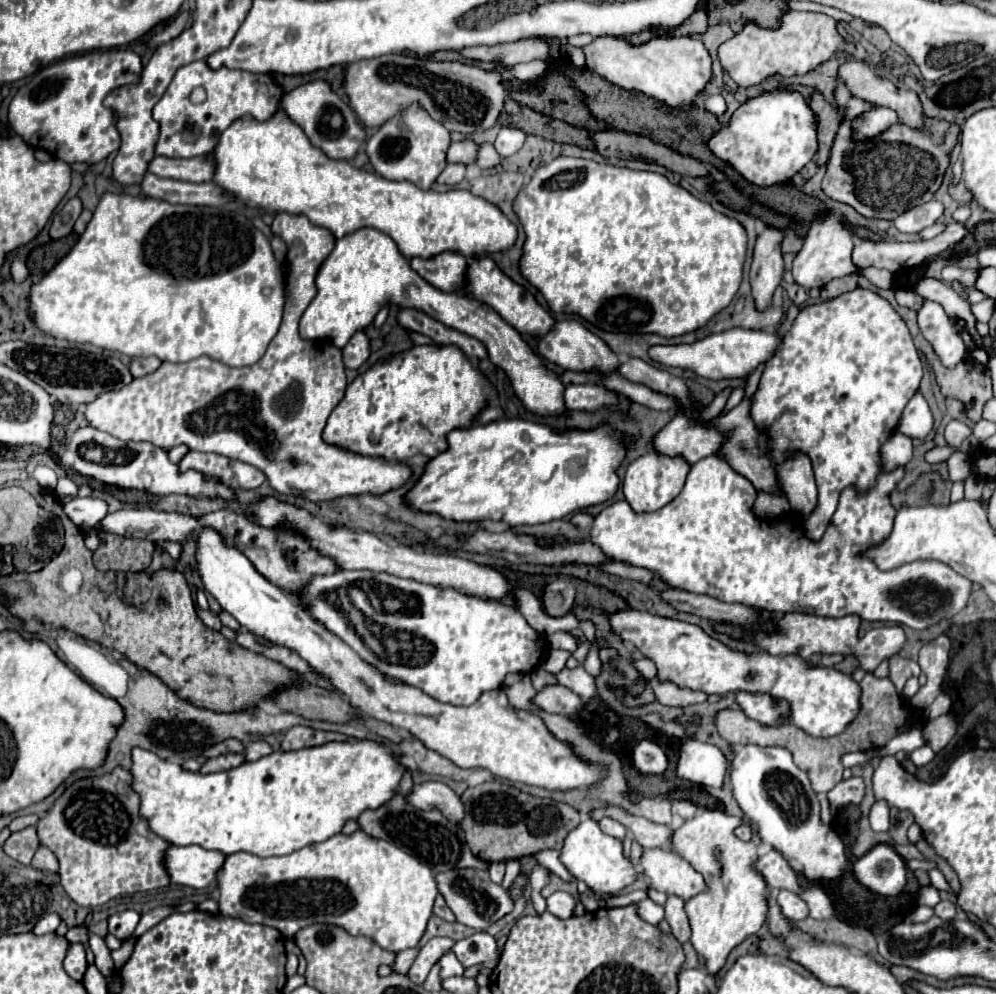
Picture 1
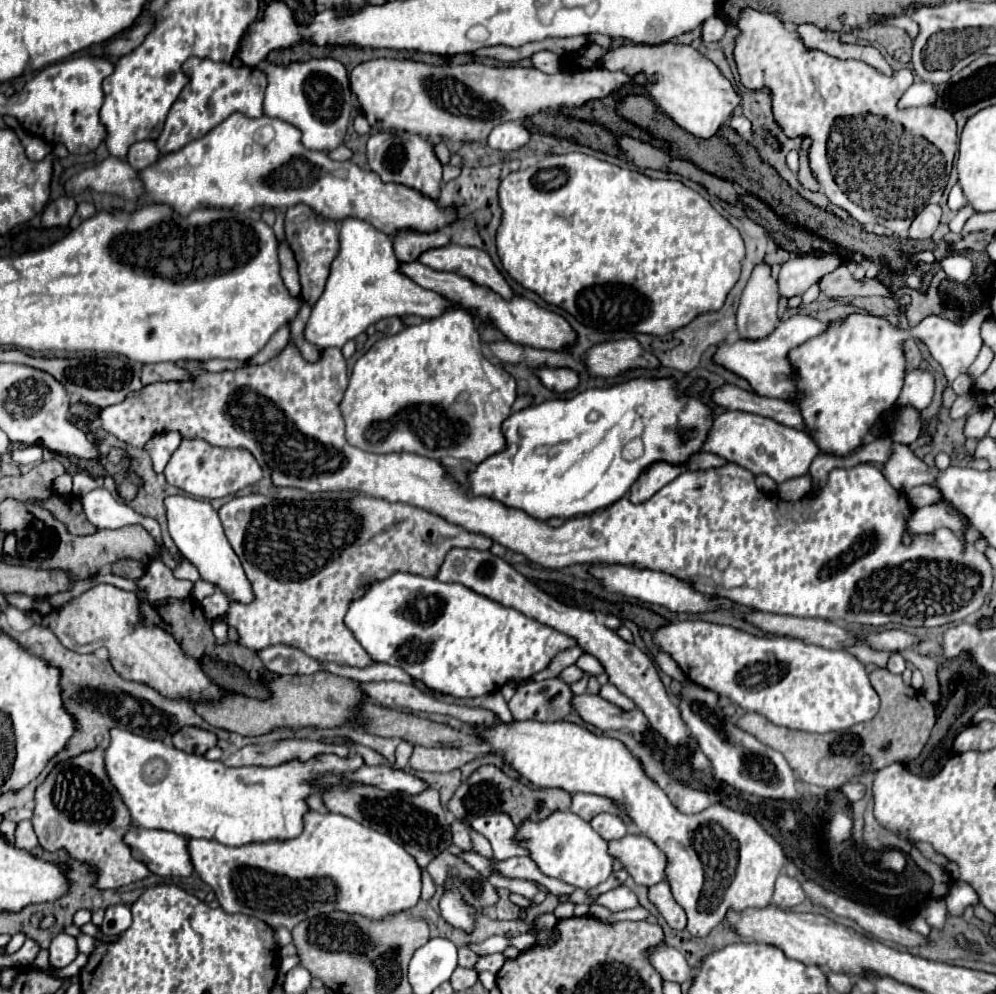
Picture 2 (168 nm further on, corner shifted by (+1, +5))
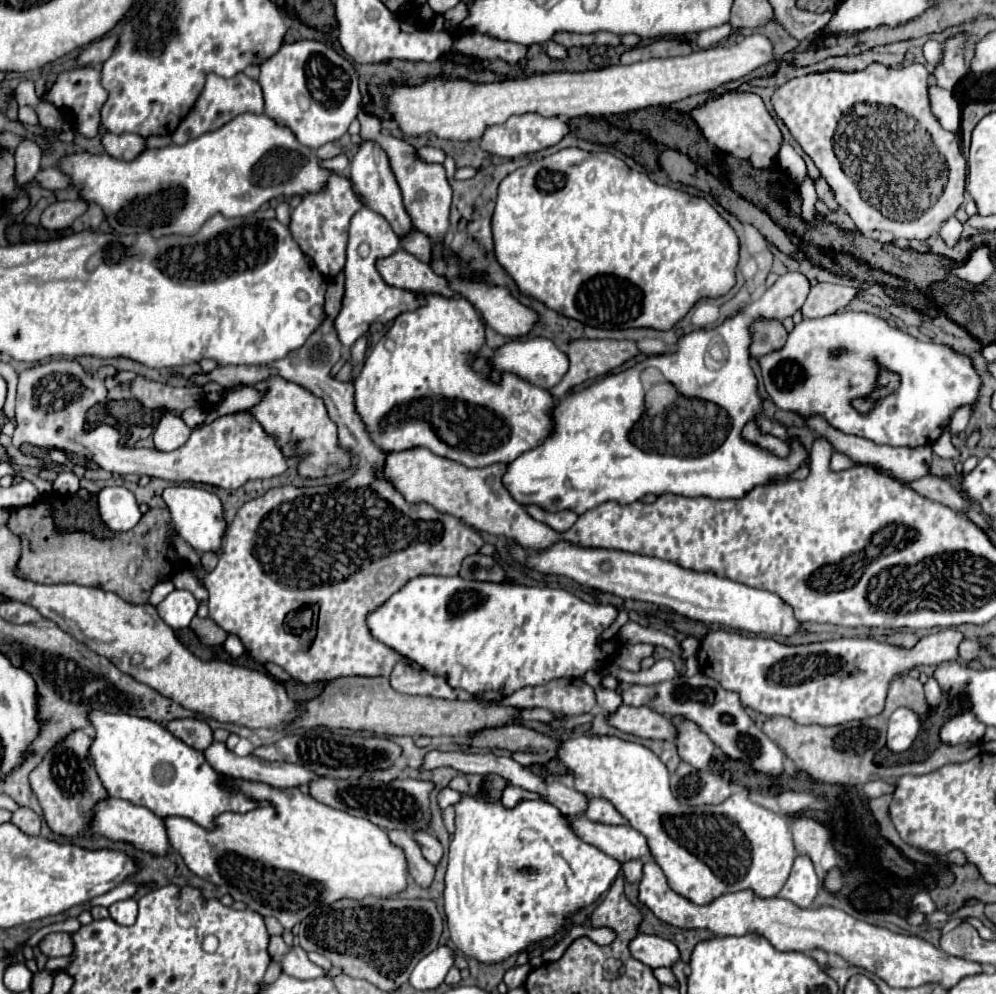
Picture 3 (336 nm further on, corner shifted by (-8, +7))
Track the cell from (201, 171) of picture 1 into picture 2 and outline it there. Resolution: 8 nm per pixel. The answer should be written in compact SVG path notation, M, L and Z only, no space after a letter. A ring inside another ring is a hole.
M139 141L129 149L127 163L131 163L137 171L143 171L149 167L149 163L153 163L153 159L157 159L157 155L161 155L161 151L157 149L155 141Z

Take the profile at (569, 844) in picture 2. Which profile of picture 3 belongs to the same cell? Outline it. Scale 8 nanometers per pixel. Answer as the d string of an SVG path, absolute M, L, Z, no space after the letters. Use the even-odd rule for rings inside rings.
M462 795L460 801L454 803L454 811L456 831L448 855L444 909L454 945L466 957L484 965L502 963L564 931L566 923L572 921L578 911L598 901L600 895L610 889L620 871L618 861L580 841L572 833L566 817L546 801L520 801L508 809L502 801Z

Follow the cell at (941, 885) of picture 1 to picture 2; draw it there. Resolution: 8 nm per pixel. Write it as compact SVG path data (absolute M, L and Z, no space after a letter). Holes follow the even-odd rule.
M955 881L951 885L951 891L945 895L945 901L947 901L947 909L951 915L961 915L965 907L979 903L977 893L965 881Z

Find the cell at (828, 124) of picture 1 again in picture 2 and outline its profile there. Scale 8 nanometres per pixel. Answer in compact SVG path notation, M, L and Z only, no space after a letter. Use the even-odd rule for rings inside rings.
M803 137L801 139L801 149L799 149L799 157L801 157L801 167L799 167L799 183L805 187L805 189L811 189L811 191L817 191L819 189L819 183L817 179L813 177L813 171L809 167L809 147L811 147L811 139L809 137Z

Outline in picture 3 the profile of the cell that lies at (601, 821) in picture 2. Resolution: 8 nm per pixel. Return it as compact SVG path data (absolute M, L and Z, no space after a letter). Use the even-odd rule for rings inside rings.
M588 797L588 807L586 807L584 815L592 821L606 823L606 825L624 825L626 823L626 819L604 797Z

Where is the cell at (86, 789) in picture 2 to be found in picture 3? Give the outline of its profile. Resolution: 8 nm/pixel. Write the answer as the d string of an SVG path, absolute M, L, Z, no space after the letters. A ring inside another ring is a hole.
M90 727L74 729L58 745L54 745L54 749L50 749L50 753L46 753L42 763L30 773L32 791L42 805L50 829L64 837L78 837L90 833L88 821L92 817L92 807L96 801L108 795L88 757L90 741L92 741Z

